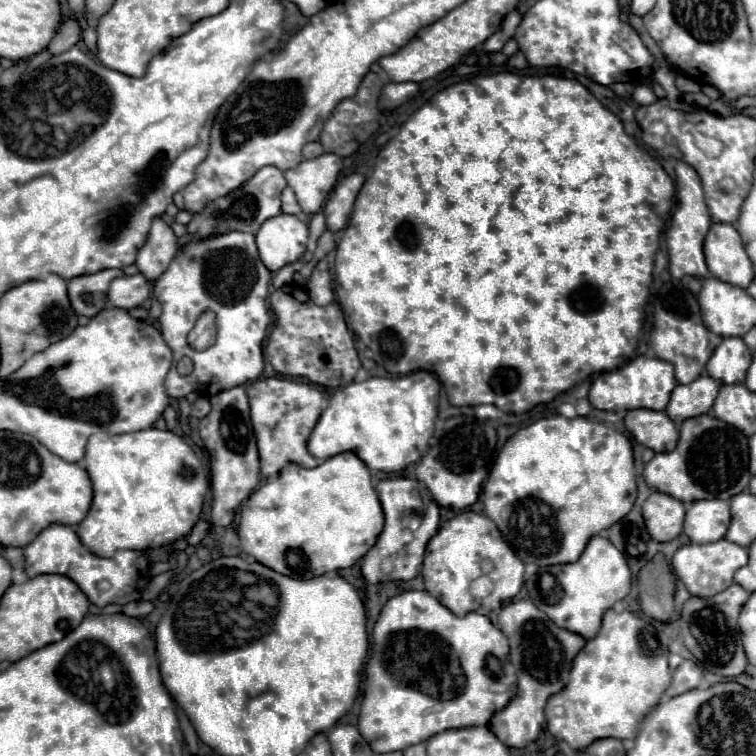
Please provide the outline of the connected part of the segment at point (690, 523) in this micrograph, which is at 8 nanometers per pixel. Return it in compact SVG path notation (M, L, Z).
M699 500L689 504L683 532L693 544L717 542L725 536L731 521L730 504L725 500Z

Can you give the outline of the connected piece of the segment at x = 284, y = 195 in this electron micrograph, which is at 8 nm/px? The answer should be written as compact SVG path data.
M285 188L281 192L281 210L285 214L301 214L301 208L299 208L297 198L295 198L295 194L293 194L291 188Z

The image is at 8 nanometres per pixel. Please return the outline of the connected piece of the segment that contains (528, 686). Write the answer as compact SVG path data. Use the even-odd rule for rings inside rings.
M517 600L507 604L499 614L499 628L507 636L511 646L511 662L517 668L519 684L517 694L511 702L493 714L489 720L489 728L493 734L507 746L525 748L533 740L537 740L543 724L545 724L545 702L549 696L565 688L569 682L569 670L577 652L585 646L585 638L577 636L575 632L565 632L557 628L553 620L545 616L531 600Z

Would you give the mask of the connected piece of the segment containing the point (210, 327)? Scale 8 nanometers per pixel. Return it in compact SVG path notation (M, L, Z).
M203 312L197 322L197 342L213 342L215 340L215 316L213 312Z

